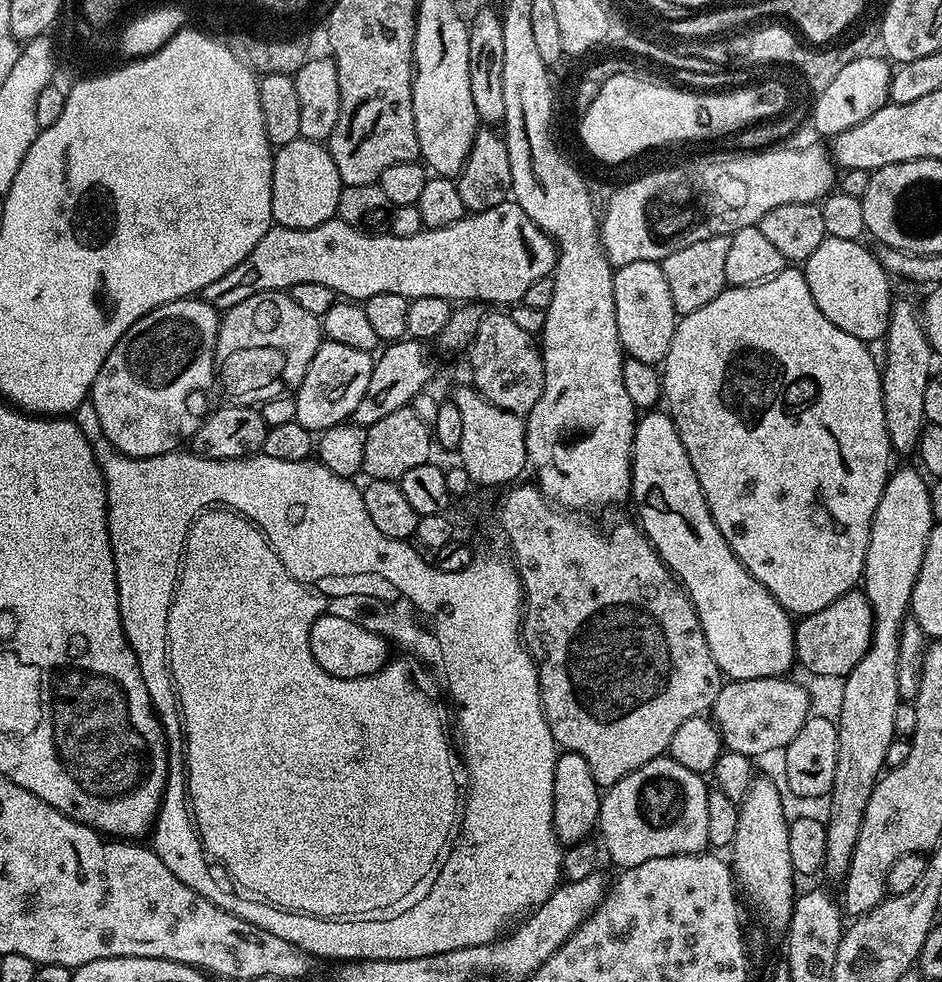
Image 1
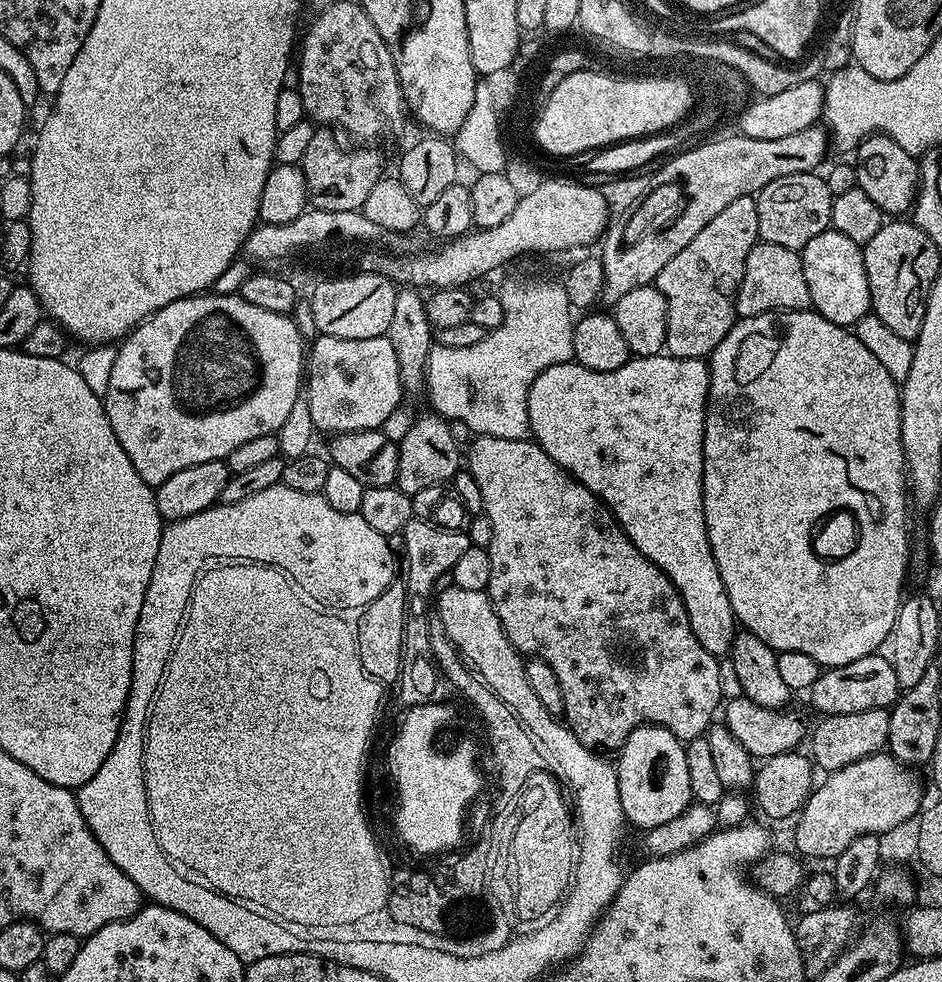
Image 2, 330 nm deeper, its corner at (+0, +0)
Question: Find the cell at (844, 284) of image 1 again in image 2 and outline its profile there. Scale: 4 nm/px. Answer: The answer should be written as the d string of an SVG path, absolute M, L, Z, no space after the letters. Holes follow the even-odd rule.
M829 230L810 238L800 252L802 270L806 274L806 286L810 286L811 307L822 318L835 324L855 326L872 307L870 282L866 282L864 249L850 242L846 234Z

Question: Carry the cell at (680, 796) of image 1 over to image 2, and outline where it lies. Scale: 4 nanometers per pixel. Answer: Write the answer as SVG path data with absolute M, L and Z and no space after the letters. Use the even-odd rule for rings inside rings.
M643 724L626 738L614 760L618 778L618 794L624 815L641 830L649 830L670 822L693 803L690 773L686 767L685 745L670 730L656 724Z

